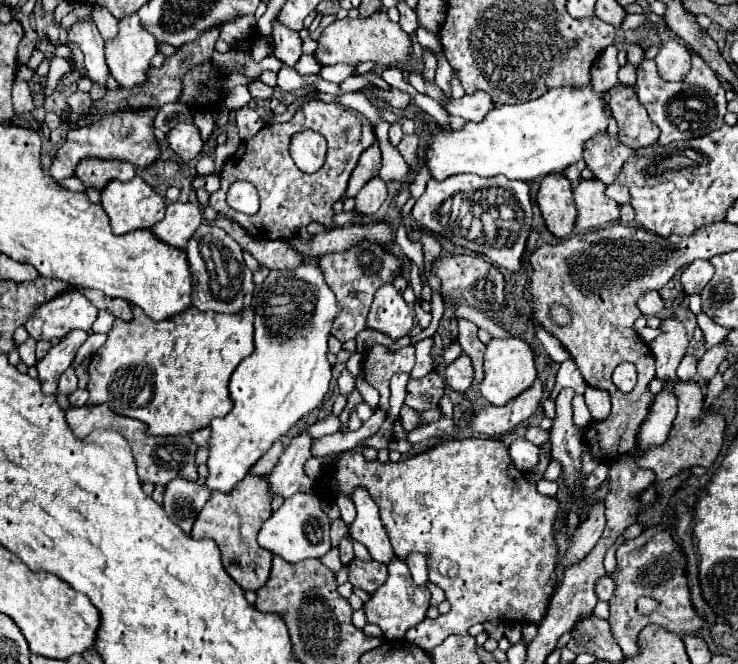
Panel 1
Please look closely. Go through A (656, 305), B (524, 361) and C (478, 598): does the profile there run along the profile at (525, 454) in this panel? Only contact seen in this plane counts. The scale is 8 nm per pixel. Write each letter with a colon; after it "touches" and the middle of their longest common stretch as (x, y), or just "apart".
A: apart
B: apart
C: touches (513, 463)

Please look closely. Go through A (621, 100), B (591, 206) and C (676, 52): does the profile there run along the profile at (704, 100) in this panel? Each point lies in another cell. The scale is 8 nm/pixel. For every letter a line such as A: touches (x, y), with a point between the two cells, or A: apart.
A: touches (647, 113)
B: apart
C: touches (690, 60)

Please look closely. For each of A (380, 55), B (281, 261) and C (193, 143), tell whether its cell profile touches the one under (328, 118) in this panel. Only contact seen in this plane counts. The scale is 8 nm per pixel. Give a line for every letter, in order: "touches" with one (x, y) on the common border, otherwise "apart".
A: apart
B: touches (246, 230)
C: apart

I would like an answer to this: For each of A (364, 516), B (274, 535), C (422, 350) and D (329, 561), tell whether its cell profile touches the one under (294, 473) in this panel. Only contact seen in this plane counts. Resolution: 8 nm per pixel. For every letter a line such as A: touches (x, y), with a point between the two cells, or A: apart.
A: apart
B: touches (298, 492)
C: apart
D: apart

